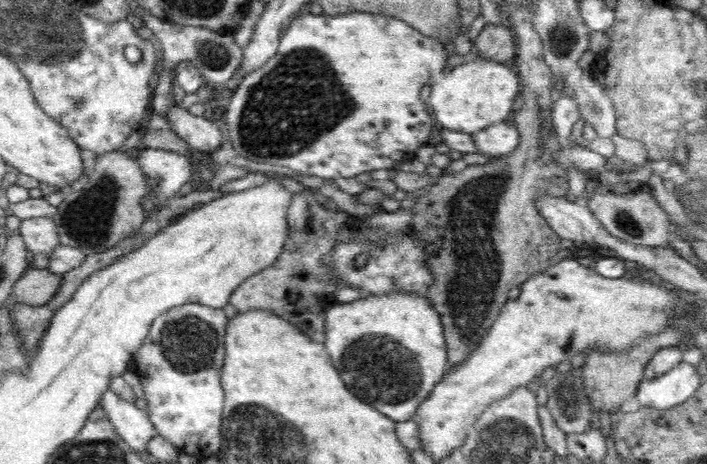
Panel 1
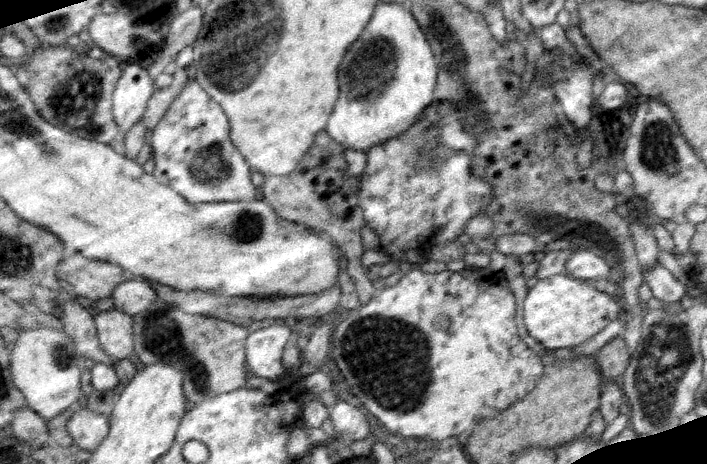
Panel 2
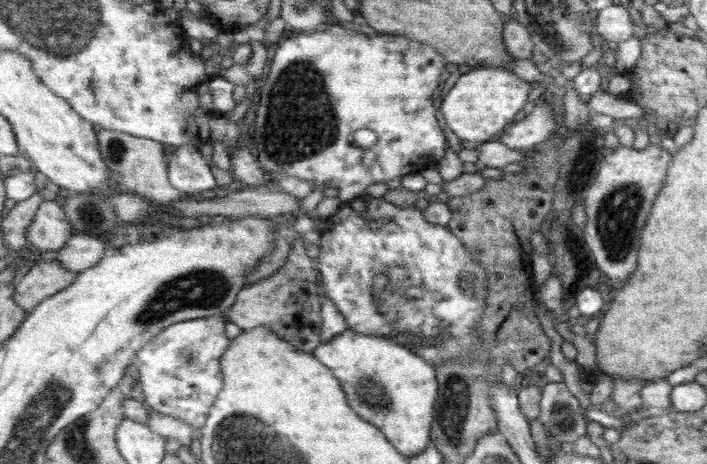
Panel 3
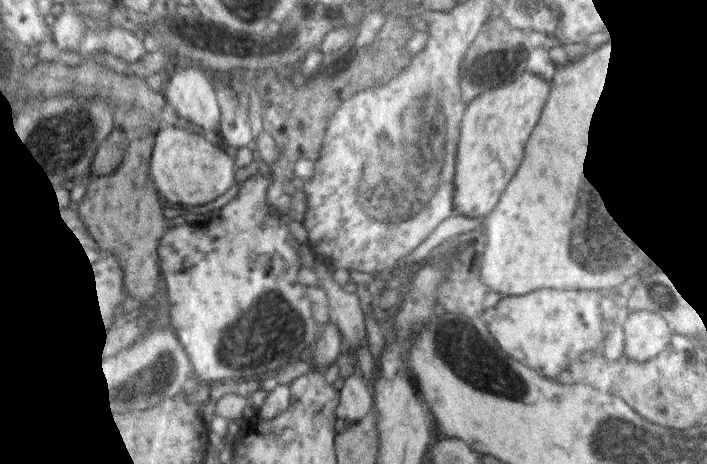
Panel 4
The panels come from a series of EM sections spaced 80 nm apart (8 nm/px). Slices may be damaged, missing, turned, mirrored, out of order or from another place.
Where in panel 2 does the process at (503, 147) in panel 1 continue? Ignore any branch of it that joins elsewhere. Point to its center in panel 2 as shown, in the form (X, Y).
(587, 265)

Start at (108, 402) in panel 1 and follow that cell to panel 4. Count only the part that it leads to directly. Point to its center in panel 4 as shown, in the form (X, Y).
(646, 334)

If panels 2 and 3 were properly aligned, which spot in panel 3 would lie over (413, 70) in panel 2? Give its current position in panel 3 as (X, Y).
(414, 380)

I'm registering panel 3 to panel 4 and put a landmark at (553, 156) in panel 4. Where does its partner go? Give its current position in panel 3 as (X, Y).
(348, 444)

